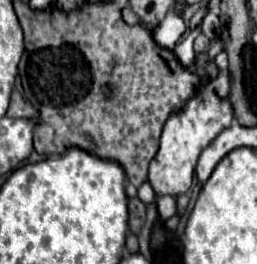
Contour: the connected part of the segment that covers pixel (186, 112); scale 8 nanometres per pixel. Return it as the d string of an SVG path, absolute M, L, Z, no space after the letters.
M223 51L221 55L217 55L215 63L221 69L219 77L201 83L196 95L183 109L183 113L173 113L163 127L161 147L149 165L149 183L153 185L155 193L159 193L159 195L175 195L177 197L177 195L185 193L193 183L193 173L195 173L195 163L199 159L199 153L225 127L229 127L233 123L233 109L229 103L230 79L227 52Z

